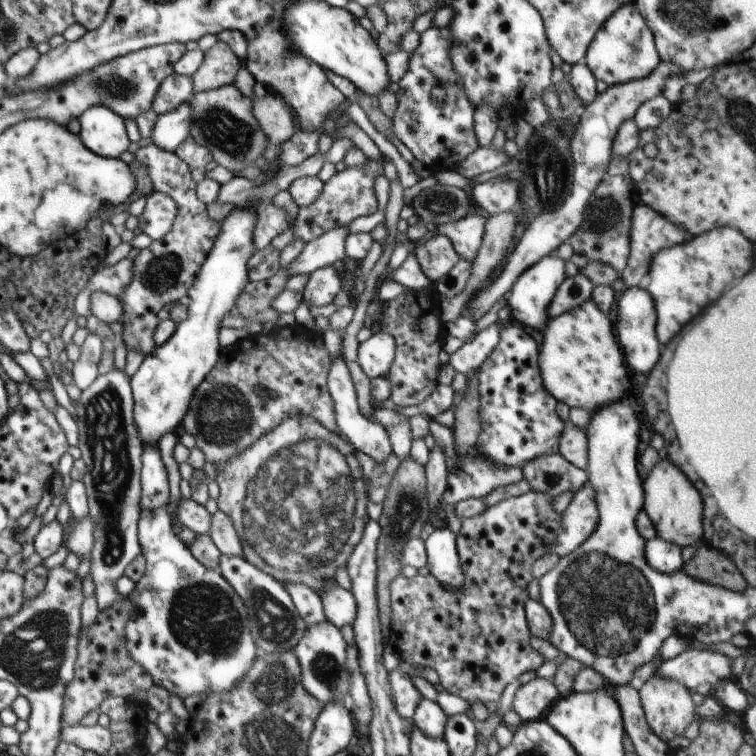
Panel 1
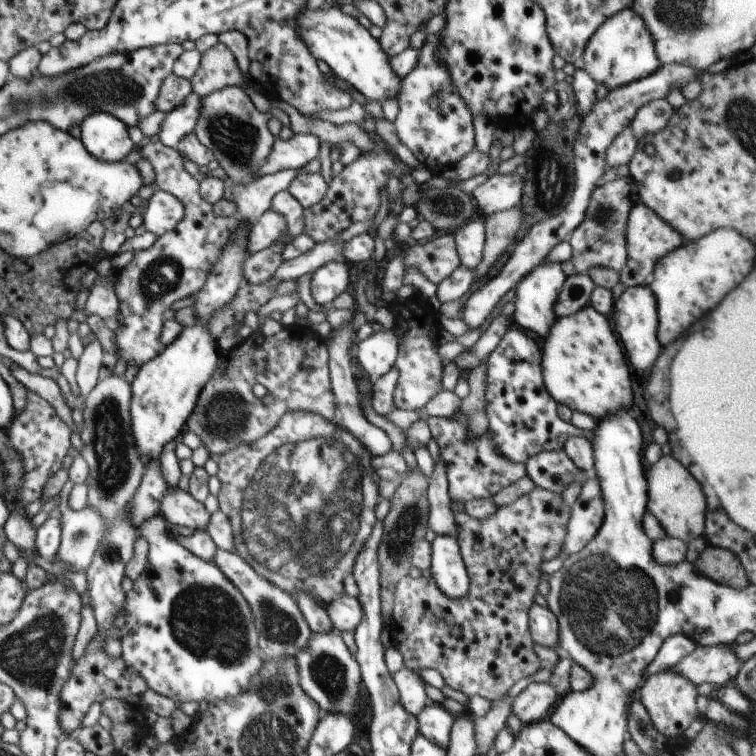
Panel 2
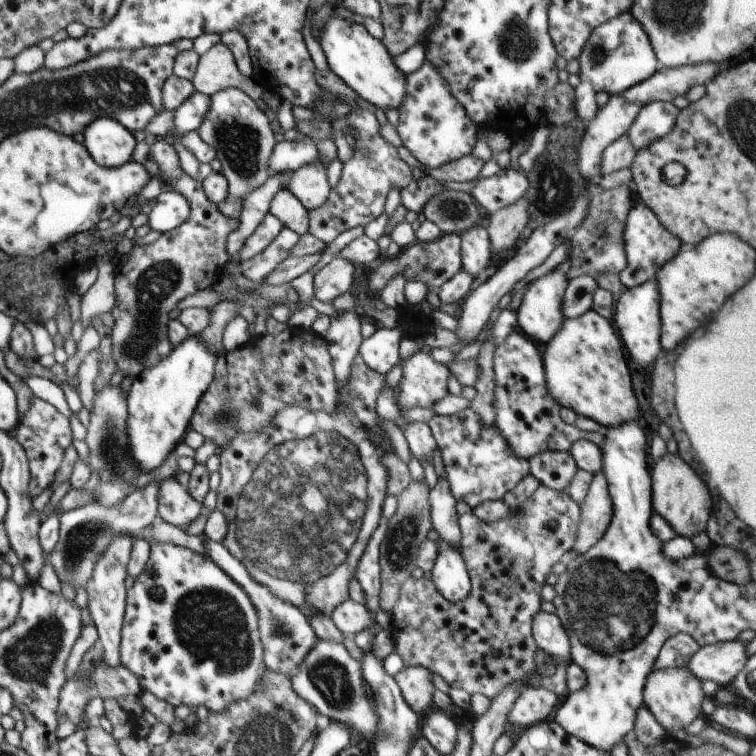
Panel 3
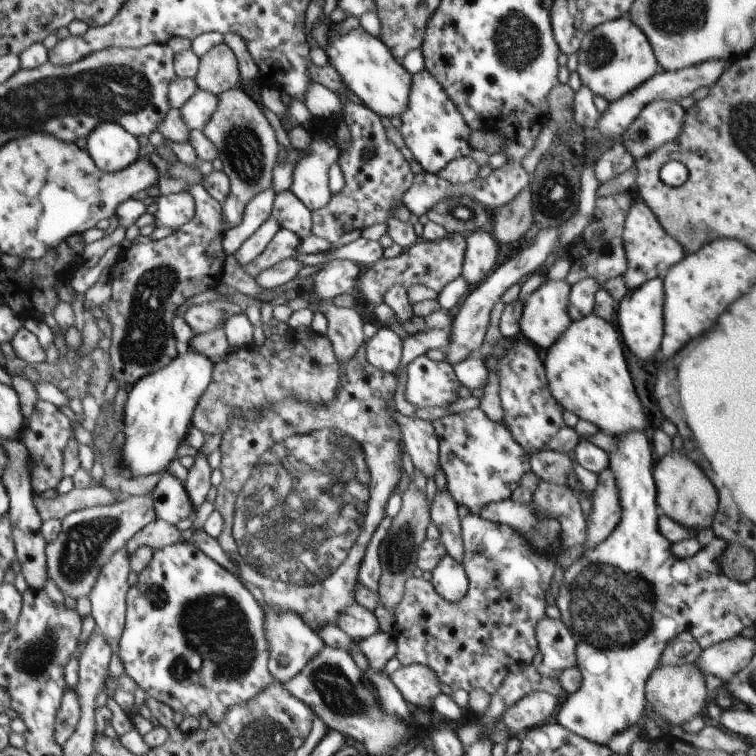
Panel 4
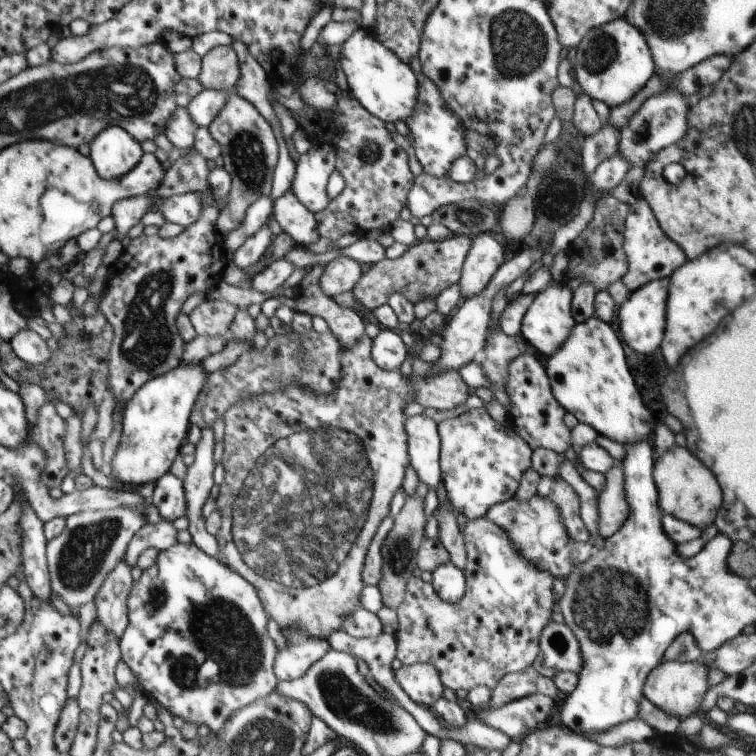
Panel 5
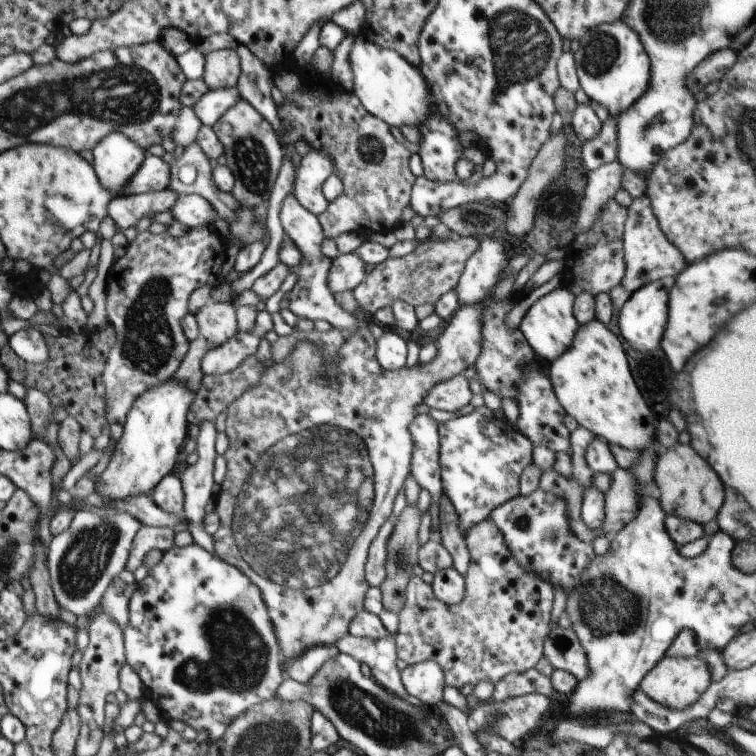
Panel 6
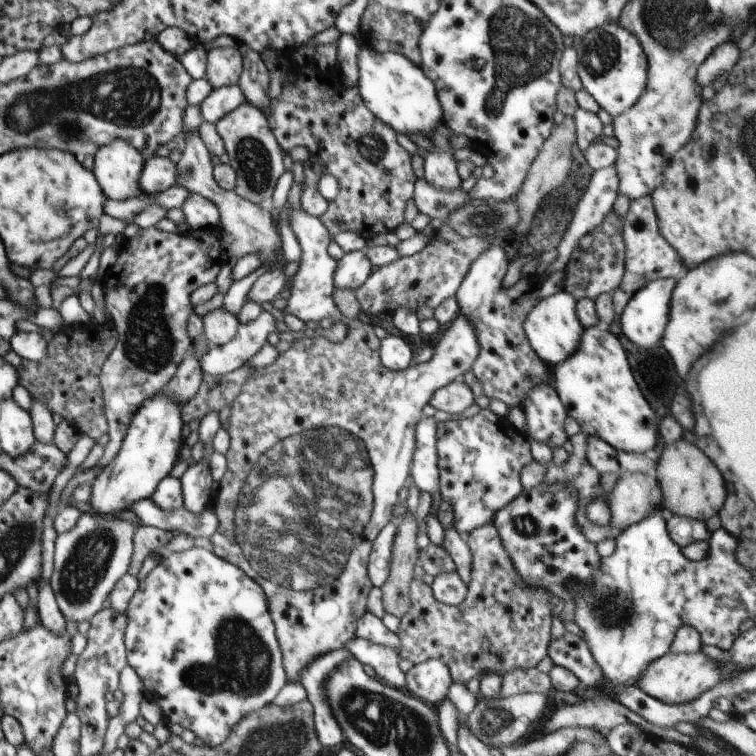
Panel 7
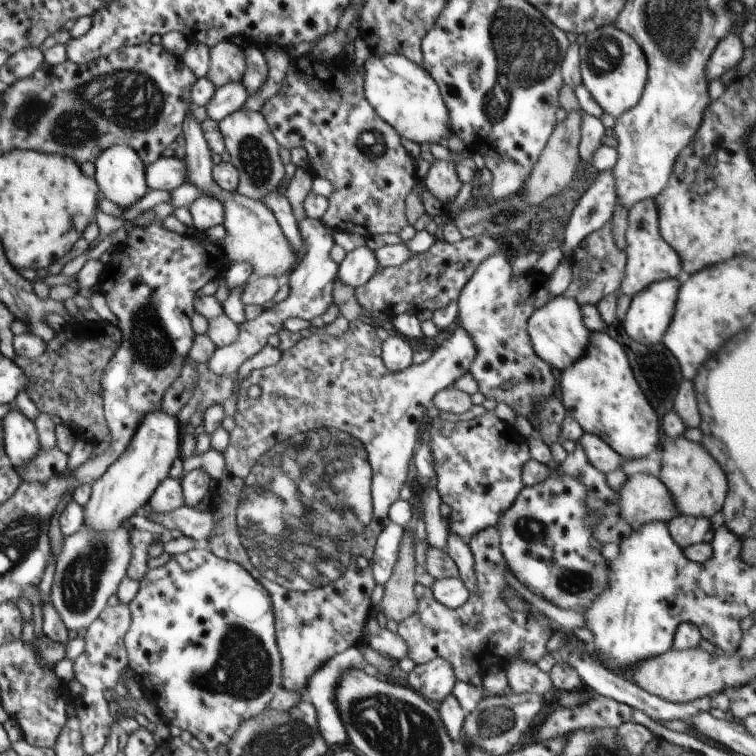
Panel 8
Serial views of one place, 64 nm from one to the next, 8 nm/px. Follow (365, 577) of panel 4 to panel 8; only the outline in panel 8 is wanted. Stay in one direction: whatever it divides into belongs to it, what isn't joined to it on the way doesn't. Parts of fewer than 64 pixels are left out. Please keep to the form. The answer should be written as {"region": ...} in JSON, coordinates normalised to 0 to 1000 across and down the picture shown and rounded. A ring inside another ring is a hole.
{"region":[[[517,689],[499,709],[495,737],[489,743],[492,762],[499,772],[511,772],[517,763],[534,705],[534,698]]]}

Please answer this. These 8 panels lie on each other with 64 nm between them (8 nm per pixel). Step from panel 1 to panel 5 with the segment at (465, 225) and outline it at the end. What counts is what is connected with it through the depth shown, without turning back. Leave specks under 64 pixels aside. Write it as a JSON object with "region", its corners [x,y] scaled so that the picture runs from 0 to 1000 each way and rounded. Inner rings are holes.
{"region":[[[648,310],[624,313],[606,376],[614,397],[628,393],[667,349],[667,327]]]}

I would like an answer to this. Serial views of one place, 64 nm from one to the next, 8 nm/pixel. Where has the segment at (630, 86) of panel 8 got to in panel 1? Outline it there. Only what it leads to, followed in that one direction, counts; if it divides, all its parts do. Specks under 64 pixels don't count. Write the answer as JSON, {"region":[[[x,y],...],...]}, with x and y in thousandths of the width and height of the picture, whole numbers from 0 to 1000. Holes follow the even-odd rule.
{"region":[[[836,5],[823,7],[788,41],[776,63],[772,85],[791,106],[802,108],[806,115],[857,101],[868,93],[873,81],[866,48],[847,15]]]}

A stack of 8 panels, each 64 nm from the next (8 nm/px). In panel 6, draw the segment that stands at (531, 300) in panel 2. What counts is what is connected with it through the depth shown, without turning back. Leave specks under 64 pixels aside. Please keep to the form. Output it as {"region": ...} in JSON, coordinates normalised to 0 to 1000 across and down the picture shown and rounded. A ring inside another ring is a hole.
{"region":[[[745,380],[730,384],[717,392],[690,421],[687,437],[693,442],[709,472],[718,474],[721,481],[746,468],[759,450],[759,442],[766,431],[758,415],[759,394],[761,392]]]}

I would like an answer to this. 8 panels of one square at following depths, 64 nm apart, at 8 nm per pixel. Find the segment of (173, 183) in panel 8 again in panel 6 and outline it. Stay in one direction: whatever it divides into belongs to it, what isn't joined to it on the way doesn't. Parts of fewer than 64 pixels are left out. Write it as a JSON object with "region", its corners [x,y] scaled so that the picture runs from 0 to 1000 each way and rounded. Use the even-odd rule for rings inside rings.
{"region":[[[196,204],[160,257],[181,258],[217,251],[224,246],[225,234],[226,218],[212,208]]]}

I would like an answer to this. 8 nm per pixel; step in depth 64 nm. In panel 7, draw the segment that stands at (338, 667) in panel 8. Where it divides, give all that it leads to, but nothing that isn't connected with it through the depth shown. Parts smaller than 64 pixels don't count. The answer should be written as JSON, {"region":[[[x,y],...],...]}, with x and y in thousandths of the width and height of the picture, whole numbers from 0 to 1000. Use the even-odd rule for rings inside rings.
{"region":[[[450,857],[439,860],[426,868],[418,868],[399,889],[397,889],[397,903],[407,918],[406,926],[413,931],[415,946],[415,966],[421,976],[421,984],[430,993],[442,993],[451,988],[456,976],[455,968],[450,966],[434,929],[431,929],[431,897],[434,892],[450,881],[455,873],[467,870],[463,862]]]}

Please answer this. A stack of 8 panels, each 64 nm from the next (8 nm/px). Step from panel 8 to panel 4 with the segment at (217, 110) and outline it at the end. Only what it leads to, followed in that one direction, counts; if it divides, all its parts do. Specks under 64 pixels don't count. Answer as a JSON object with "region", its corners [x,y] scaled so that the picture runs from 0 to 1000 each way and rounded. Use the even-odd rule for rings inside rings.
{"region":[[[262,119],[241,140],[239,149],[246,164],[254,171],[269,171],[288,140],[288,126]]]}

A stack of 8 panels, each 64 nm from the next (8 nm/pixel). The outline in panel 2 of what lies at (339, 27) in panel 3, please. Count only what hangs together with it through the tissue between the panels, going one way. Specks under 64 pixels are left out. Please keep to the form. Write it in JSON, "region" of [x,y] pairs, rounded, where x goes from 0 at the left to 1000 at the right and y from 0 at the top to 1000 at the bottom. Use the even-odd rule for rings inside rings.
{"region":[[[407,8],[393,24],[396,49],[418,79],[427,79],[438,95],[481,124],[487,134],[524,130],[530,118],[530,103],[516,89],[516,75],[508,69],[500,52],[489,46],[485,36],[444,9]]]}

